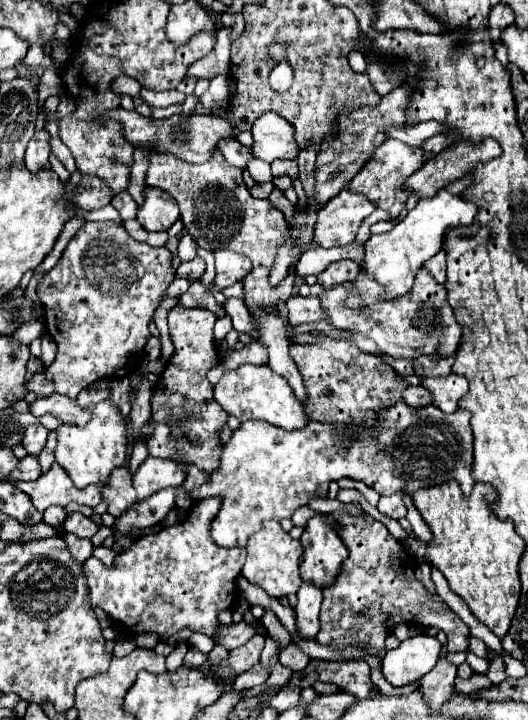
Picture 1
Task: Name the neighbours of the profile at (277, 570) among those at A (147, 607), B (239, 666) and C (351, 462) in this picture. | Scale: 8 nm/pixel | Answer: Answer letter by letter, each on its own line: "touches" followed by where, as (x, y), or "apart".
A: touches (244, 560)
B: apart
C: touches (260, 528)

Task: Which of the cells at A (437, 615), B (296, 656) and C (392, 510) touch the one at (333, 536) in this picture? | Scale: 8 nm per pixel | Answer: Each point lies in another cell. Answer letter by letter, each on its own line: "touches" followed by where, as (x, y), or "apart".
A: touches (345, 548)
B: apart
C: apart

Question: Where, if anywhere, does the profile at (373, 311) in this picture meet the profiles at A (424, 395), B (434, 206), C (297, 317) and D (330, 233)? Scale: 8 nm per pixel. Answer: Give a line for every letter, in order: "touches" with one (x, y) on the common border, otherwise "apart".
A: apart
B: touches (383, 285)
C: touches (320, 306)
D: apart

